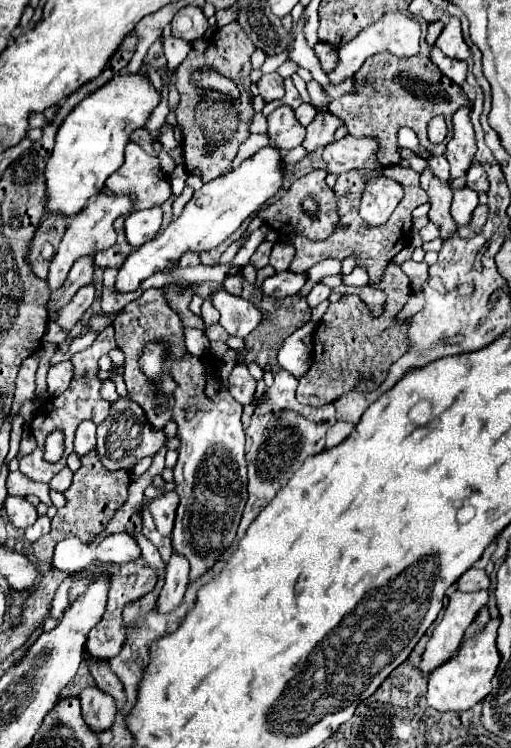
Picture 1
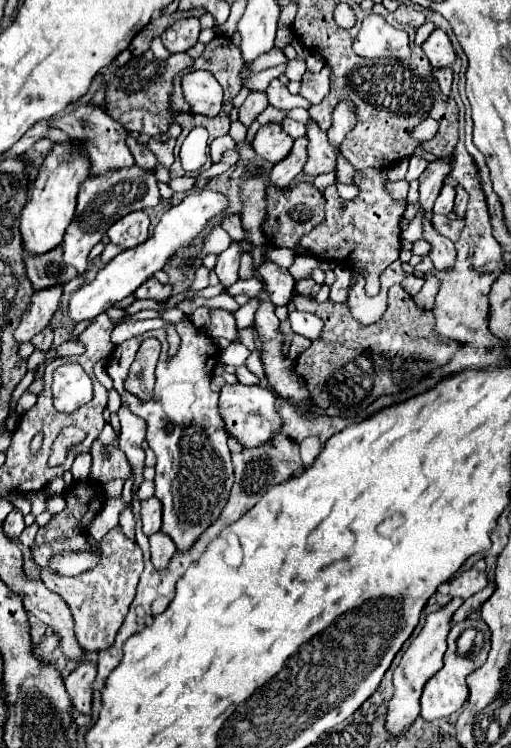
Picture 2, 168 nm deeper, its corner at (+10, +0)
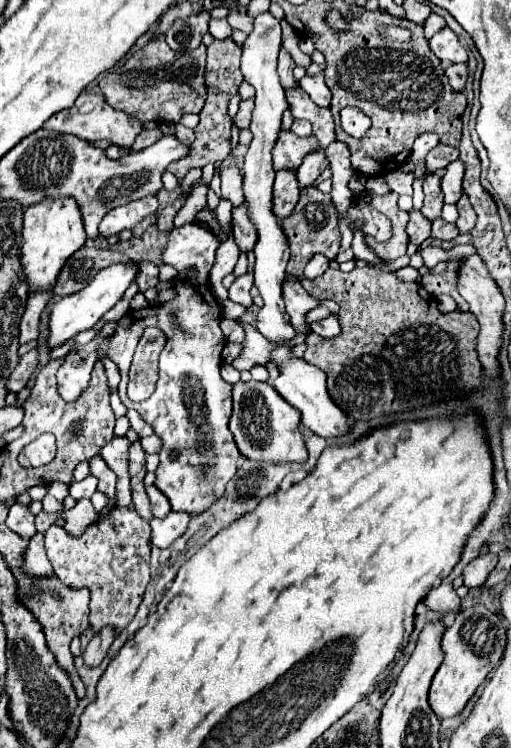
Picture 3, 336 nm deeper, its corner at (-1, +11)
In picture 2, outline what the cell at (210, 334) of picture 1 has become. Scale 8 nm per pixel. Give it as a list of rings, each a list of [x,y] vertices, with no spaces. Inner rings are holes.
[[[160,317],[155,319],[124,322],[113,329],[111,333],[111,341],[115,345],[119,345],[132,337],[141,335],[149,330],[158,329],[159,327],[166,329],[167,341],[169,344],[169,335],[172,337],[176,334],[175,325],[166,322]]]

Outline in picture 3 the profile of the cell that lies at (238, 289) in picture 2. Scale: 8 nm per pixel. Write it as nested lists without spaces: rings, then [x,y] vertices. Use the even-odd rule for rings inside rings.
[[[247,272],[247,274],[239,276],[239,278],[235,278],[235,282],[229,288],[229,298],[233,302],[249,306],[251,304],[251,294],[249,294],[251,288],[253,288],[253,276]]]

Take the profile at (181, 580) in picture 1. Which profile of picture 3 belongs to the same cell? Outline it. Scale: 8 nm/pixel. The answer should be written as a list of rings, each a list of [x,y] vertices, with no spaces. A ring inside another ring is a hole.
[[[171,512],[167,518],[159,520],[153,518],[151,520],[151,544],[159,546],[159,548],[167,548],[171,546],[177,538],[181,538],[187,530],[191,516],[187,516],[185,512]]]

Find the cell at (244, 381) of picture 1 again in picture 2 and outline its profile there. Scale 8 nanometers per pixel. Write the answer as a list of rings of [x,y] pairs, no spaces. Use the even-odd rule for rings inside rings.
[[[224,385],[220,391],[220,415],[226,423],[228,435],[234,437],[242,447],[258,447],[268,443],[268,439],[274,439],[284,425],[276,409],[276,395],[258,385]]]

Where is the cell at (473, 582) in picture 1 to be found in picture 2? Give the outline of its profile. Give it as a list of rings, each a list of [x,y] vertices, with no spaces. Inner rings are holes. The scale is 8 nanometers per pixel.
[[[468,569],[450,581],[450,595],[460,597],[460,599],[468,599],[474,593],[482,591],[486,587],[486,583],[488,583],[486,573],[476,571],[476,569]]]

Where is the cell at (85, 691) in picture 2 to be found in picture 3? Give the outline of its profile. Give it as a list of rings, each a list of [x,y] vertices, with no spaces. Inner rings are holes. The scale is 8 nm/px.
[[[103,628],[103,632],[97,632],[95,638],[89,642],[89,646],[83,652],[83,662],[87,668],[97,668],[101,664],[101,660],[107,656],[109,646],[115,640],[115,632],[111,632],[111,628]]]

